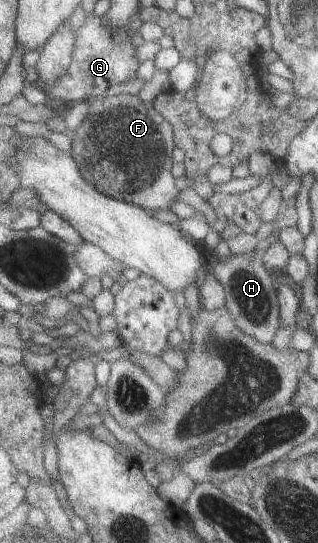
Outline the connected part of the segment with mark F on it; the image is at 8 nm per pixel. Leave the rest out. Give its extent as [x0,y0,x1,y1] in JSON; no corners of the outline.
[72,95,182,210]

